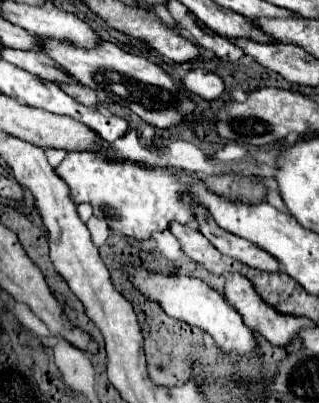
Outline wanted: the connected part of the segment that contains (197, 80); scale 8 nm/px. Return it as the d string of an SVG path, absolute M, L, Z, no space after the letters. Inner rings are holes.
M193 68L189 70L183 78L181 78L181 84L187 92L195 94L195 96L201 96L205 100L215 100L221 96L223 92L223 80L219 76L215 76L213 72L209 70L203 70L203 68Z

